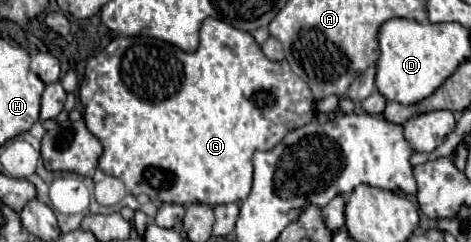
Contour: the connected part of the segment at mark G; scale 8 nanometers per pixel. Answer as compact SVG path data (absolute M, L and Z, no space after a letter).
M205 19L201 27L201 45L195 53L185 53L165 41L159 39L149 39L149 37L117 37L113 39L99 55L91 57L89 63L86 63L84 78L79 86L79 99L83 103L83 119L87 129L101 141L103 145L103 155L99 159L99 169L105 175L119 177L127 193L131 195L141 195L145 193L151 201L161 201L161 203L179 203L179 205L191 205L191 203L205 203L205 205L225 205L225 203L237 203L243 201L249 191L251 191L251 157L255 151L267 151L273 149L291 129L297 129L299 125L307 125L313 121L315 115L315 99L311 95L309 85L301 79L295 77L287 61L273 63L269 61L261 47L255 43L251 33L235 29L229 23L223 23L219 19Z

